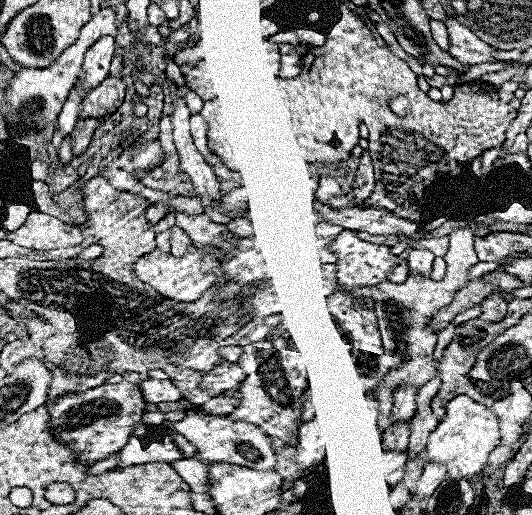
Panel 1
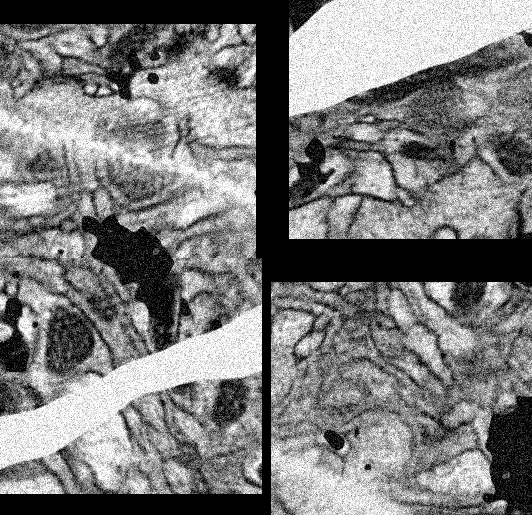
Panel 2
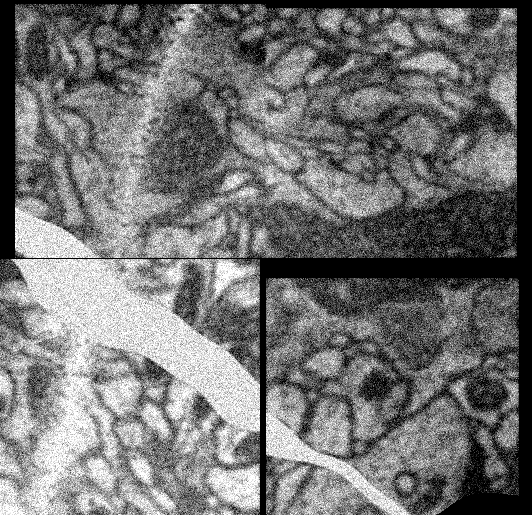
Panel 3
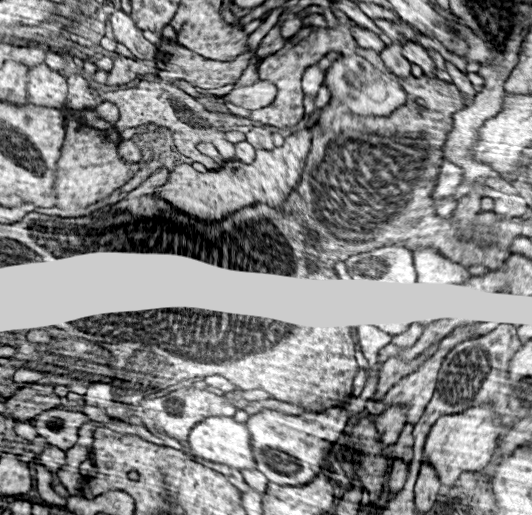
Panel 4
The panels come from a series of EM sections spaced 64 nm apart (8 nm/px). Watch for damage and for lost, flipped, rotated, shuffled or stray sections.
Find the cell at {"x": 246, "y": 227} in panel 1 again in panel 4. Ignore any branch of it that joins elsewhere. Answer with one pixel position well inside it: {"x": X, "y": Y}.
{"x": 185, "y": 186}

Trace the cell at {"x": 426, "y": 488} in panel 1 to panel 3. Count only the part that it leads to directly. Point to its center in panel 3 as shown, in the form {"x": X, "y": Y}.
{"x": 101, "y": 475}

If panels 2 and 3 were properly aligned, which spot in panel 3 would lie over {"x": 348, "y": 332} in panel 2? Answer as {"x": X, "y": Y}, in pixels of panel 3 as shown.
{"x": 356, "y": 63}

